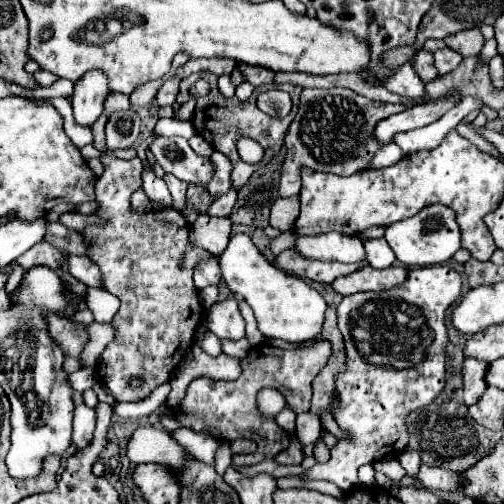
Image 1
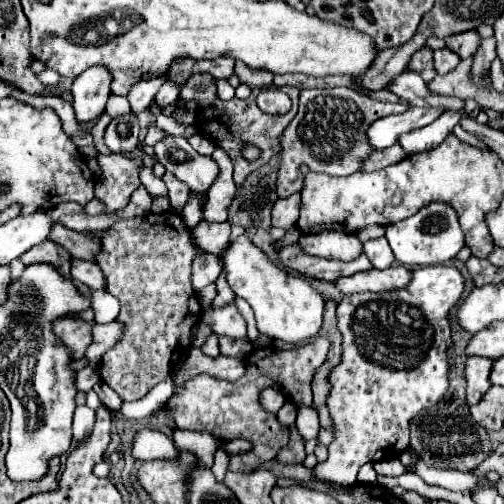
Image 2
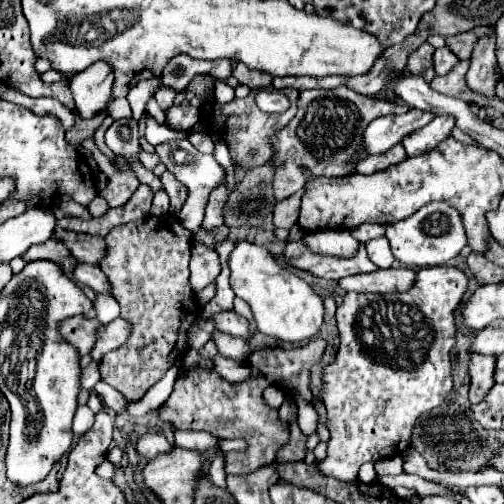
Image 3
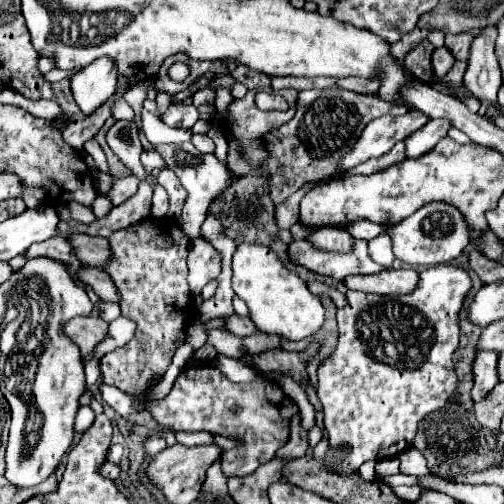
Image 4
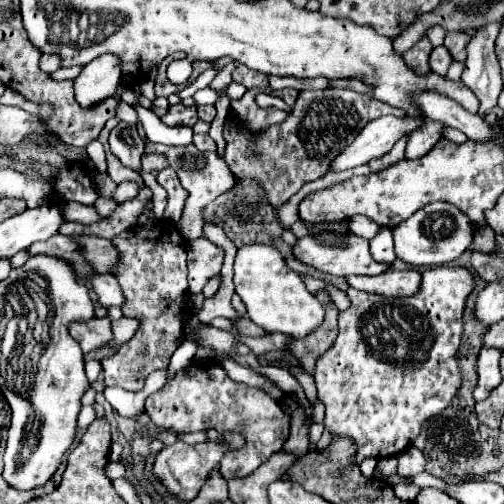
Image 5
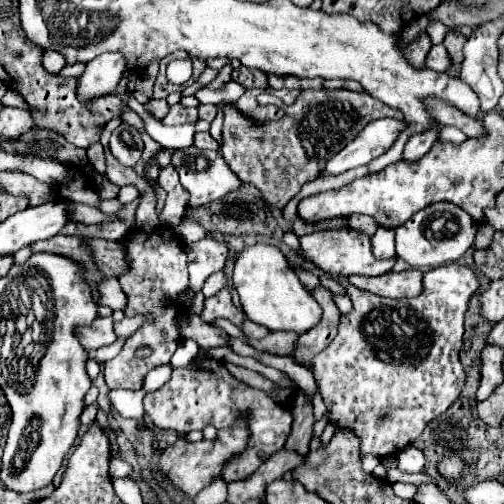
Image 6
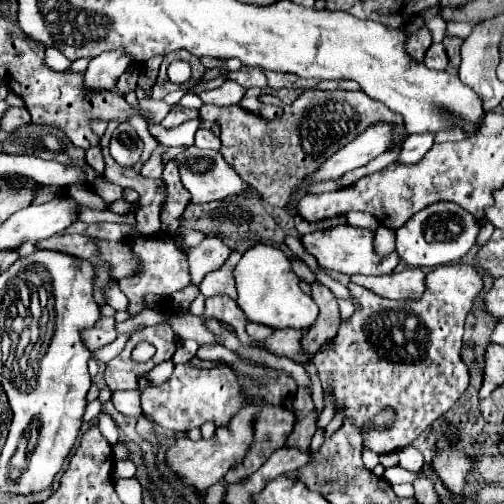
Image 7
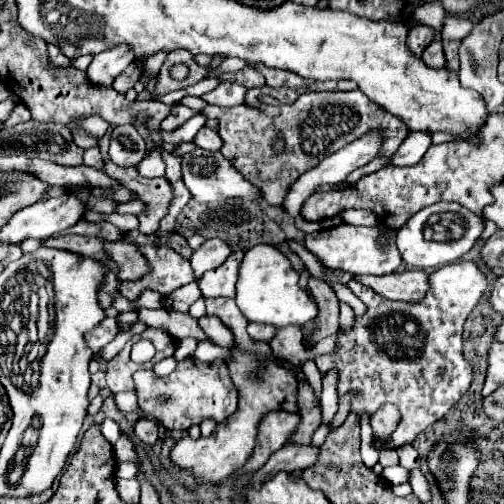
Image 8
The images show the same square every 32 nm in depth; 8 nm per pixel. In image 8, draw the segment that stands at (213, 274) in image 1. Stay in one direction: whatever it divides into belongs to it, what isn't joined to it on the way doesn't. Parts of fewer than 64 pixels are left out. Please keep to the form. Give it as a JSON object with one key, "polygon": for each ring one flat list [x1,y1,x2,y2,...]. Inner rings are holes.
{"polygon":[[220,238,204,240,204,244,198,250,194,250,190,256,190,266,192,266,196,282,202,278,204,272,218,268,230,256,230,252,232,248,226,242,222,242]]}

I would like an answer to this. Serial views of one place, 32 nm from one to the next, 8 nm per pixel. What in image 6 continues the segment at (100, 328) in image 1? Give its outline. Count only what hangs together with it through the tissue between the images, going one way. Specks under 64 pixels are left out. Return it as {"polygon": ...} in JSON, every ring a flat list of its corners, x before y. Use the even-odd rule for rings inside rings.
{"polygon":[[134,316,134,318,124,318,124,320,120,320,120,322,114,322,114,332,116,332,116,336,118,338,130,338,142,324,144,324,144,320,148,320,148,318,144,318,144,316]]}

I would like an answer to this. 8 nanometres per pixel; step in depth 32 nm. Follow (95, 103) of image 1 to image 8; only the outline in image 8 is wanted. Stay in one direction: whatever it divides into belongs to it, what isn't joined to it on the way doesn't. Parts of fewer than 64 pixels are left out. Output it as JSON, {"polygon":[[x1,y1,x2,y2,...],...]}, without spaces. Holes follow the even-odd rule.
{"polygon":[[110,48,108,52,100,52,94,56,90,62,86,76,90,84,100,84,100,86,112,86,114,78,126,70,128,64,134,62,132,52,128,48]]}

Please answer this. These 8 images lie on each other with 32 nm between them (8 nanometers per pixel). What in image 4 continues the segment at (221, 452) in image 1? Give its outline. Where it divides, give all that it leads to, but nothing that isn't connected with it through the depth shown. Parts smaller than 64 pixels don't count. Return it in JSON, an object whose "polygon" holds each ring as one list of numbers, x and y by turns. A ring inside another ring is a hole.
{"polygon":[[220,458,216,460,216,464,212,464,206,472,206,486,208,492,220,492,220,494,226,494,226,476,222,472,222,466,220,466]]}

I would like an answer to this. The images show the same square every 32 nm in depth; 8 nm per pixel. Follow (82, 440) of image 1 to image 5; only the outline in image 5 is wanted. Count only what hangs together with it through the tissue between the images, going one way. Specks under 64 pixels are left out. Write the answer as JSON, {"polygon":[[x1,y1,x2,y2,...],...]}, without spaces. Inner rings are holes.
{"polygon":[[82,406,80,414,78,414,78,428,88,428,96,418,96,412,92,406]]}

